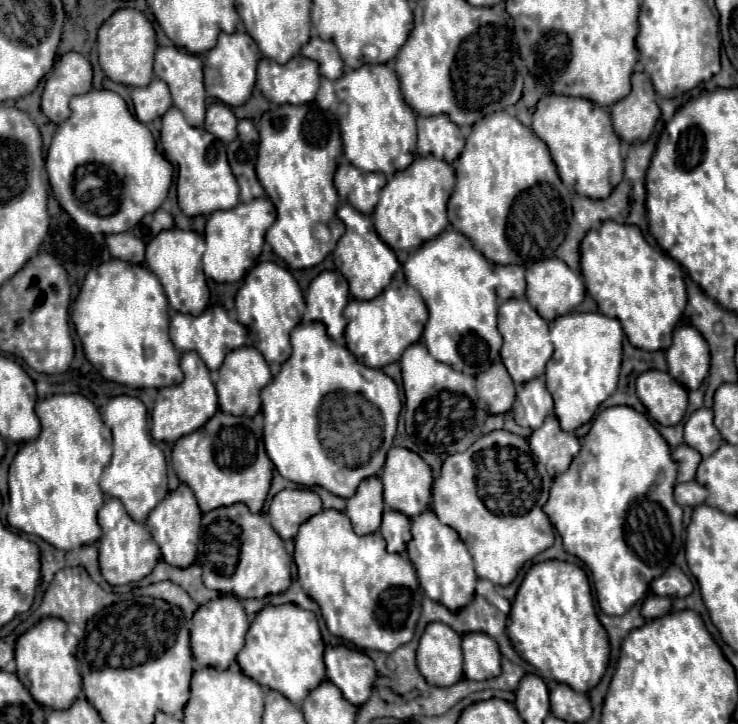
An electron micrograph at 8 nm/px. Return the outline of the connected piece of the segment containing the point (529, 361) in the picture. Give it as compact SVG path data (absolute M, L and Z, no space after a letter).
M508 299L498 307L498 331L504 337L502 361L514 379L514 383L526 383L544 373L548 359L552 357L552 341L548 333L548 323L530 307L526 299Z

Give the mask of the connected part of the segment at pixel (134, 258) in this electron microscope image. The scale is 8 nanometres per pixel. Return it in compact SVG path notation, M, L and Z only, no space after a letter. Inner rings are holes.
M130 231L120 235L108 235L106 245L114 259L122 259L128 263L144 261L144 243L138 237L134 237Z

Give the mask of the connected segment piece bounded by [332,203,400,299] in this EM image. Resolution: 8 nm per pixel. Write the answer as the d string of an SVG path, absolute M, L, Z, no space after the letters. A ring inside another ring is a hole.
M344 203L338 209L336 215L346 225L346 231L340 237L338 247L332 253L334 265L348 279L352 297L356 297L356 299L374 299L376 295L380 295L380 291L384 291L384 287L388 287L388 283L392 281L394 273L400 269L400 263L396 259L396 253L378 237L376 229L372 225L372 219L368 215L358 213L348 203Z

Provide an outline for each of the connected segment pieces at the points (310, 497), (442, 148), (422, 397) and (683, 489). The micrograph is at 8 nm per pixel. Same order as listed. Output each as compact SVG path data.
M284 489L268 509L268 521L282 539L294 539L298 527L322 511L320 497L310 489Z
M446 115L418 117L416 125L418 125L416 153L420 157L434 155L438 159L444 159L446 163L452 163L458 159L466 139L460 127L454 125Z
M414 343L404 351L400 367L406 391L404 421L408 437L420 451L446 455L466 451L482 435L484 419L488 417L486 405L476 395L474 377L458 373L452 367L432 359L422 343Z
M688 481L688 483L678 483L674 487L674 499L678 505L686 507L686 505L702 505L708 501L708 489L700 487L696 481Z

